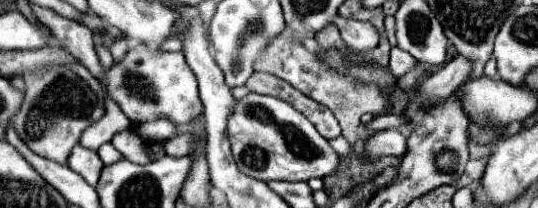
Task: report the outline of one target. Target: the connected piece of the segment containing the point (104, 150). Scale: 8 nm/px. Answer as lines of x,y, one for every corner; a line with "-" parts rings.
111,142
103,144
103,146
97,150
97,154
99,154
99,158
103,160
103,164
105,164
105,166
107,166
107,164
115,164
119,158
123,158
123,156
113,148
113,144
111,144

